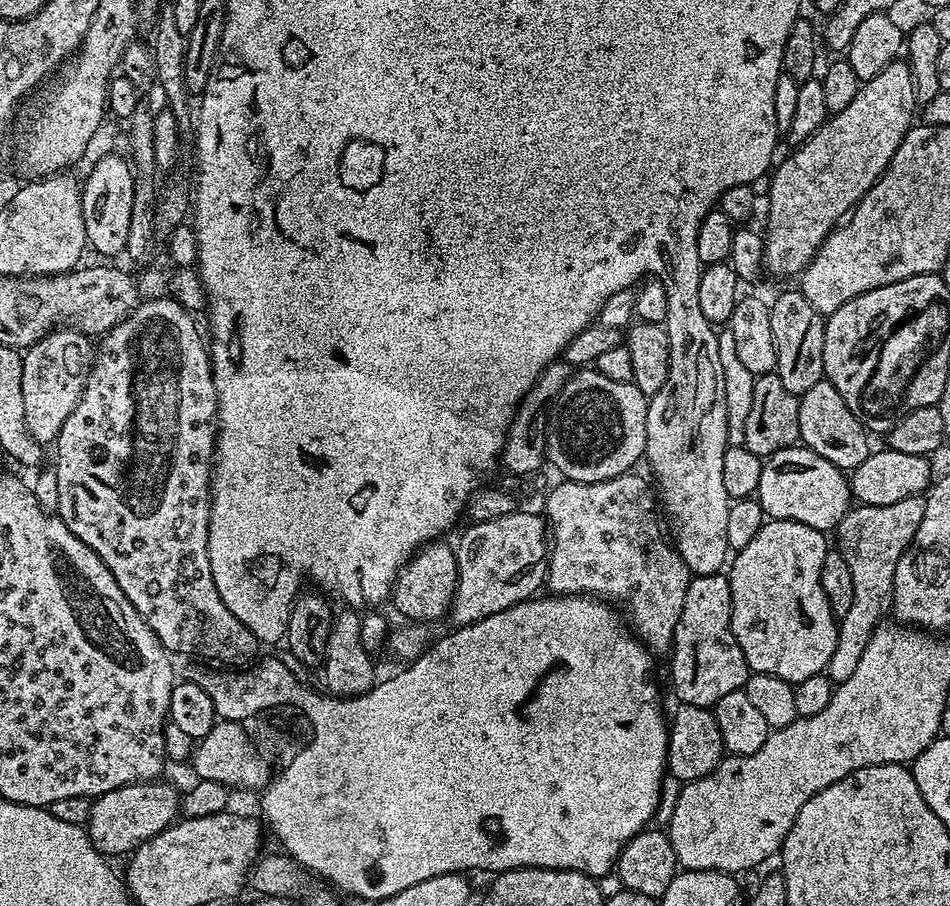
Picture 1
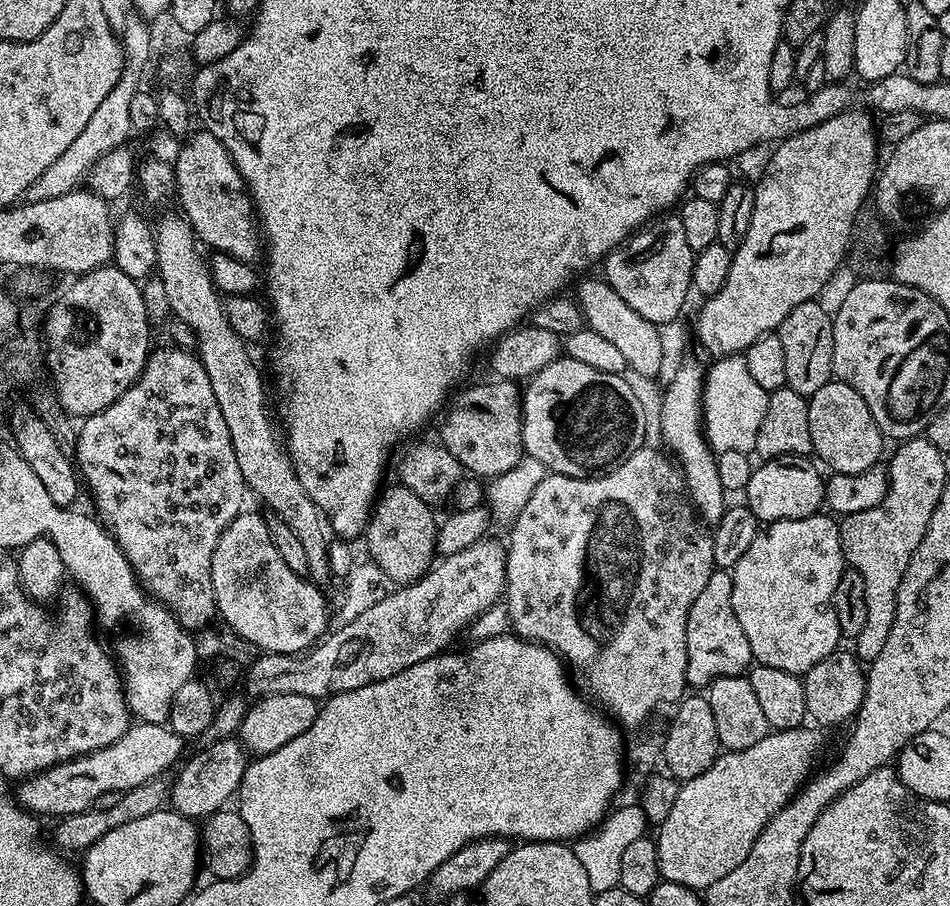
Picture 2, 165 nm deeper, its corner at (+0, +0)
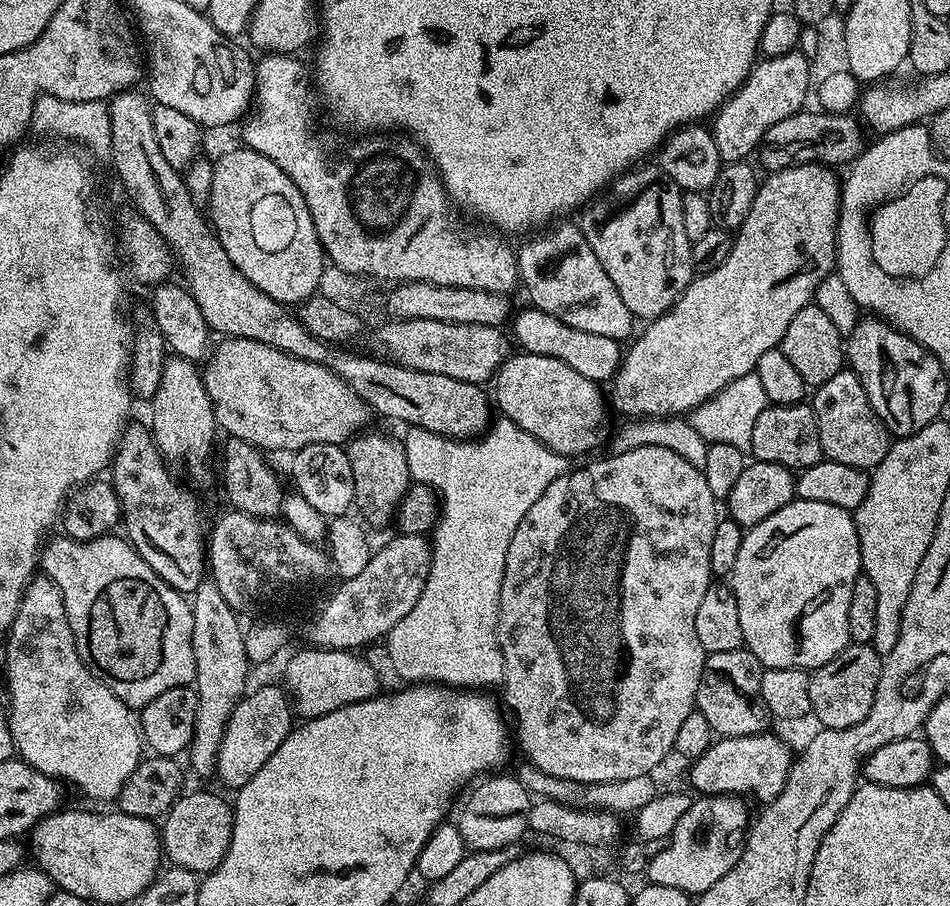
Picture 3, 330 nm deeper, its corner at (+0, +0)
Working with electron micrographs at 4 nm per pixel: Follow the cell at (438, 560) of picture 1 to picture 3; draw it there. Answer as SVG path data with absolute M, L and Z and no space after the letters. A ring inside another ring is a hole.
M365 430L352 437L346 445L350 474L354 482L355 511L360 511L359 519L369 529L380 528L393 519L397 505L406 494L410 485L404 445L399 439L387 436L384 432Z

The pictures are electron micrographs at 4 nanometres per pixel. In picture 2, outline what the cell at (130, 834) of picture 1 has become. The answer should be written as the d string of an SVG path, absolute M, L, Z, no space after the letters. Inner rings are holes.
M216 738L209 748L201 750L197 756L189 755L188 762L180 772L180 777L170 784L170 804L177 812L189 818L207 818L213 812L225 807L228 799L235 797L240 790L244 772L250 763L249 753L236 738Z

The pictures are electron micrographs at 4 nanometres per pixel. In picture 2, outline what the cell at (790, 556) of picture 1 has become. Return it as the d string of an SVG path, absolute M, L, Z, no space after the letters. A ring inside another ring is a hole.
M817 514L801 520L775 520L773 524L761 527L760 532L754 538L754 542L750 542L750 550L746 550L746 554L742 554L742 558L738 558L735 568L731 569L734 614L738 614L738 623L742 625L742 634L746 634L746 642L750 642L752 658L756 664L774 666L774 670L803 674L809 672L818 662L822 662L822 658L826 658L831 652L837 651L839 644L836 643L841 643L842 637L838 618L834 614L831 602L834 598L834 586L838 586L838 578L842 578L845 567L844 551L840 545L840 526L831 515Z

